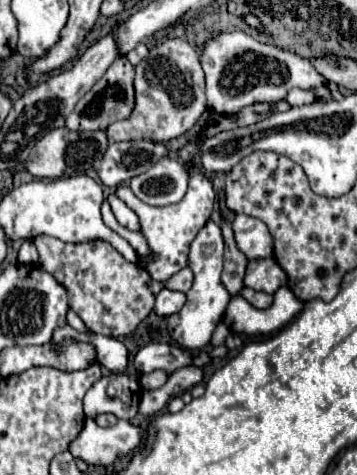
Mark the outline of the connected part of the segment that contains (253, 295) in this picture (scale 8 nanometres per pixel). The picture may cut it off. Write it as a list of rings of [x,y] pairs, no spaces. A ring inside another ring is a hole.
[[[243,287],[239,295],[241,295],[241,297],[245,297],[253,307],[259,307],[259,309],[269,307],[269,305],[271,305],[271,301],[273,301],[273,297],[271,297],[269,293],[255,291],[255,289],[249,289],[249,287]]]

